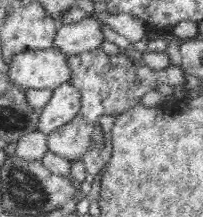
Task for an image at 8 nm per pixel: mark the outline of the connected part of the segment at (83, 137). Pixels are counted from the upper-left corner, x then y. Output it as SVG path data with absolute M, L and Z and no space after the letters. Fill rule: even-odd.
M102 48L82 52L78 55L66 55L71 74L68 83L81 95L79 114L66 125L56 128L46 135L48 150L69 161L81 160L90 147L94 126L101 116L125 113L138 105L146 92L152 90L153 74L142 60L119 55L107 55Z

